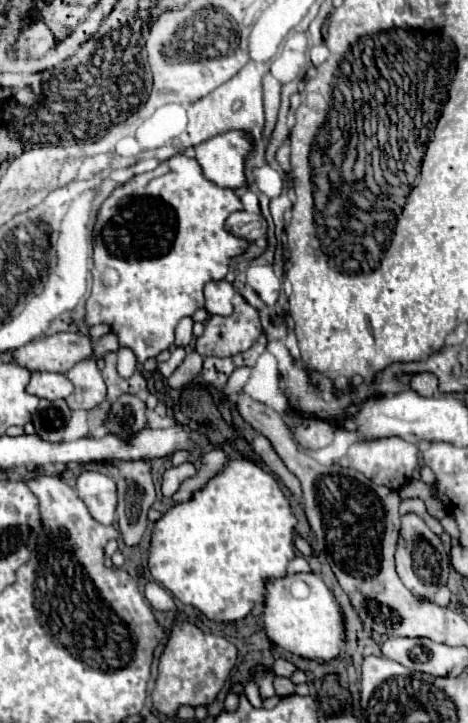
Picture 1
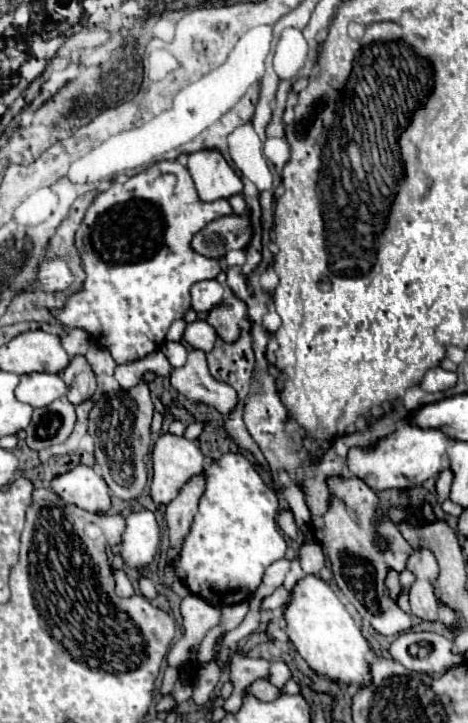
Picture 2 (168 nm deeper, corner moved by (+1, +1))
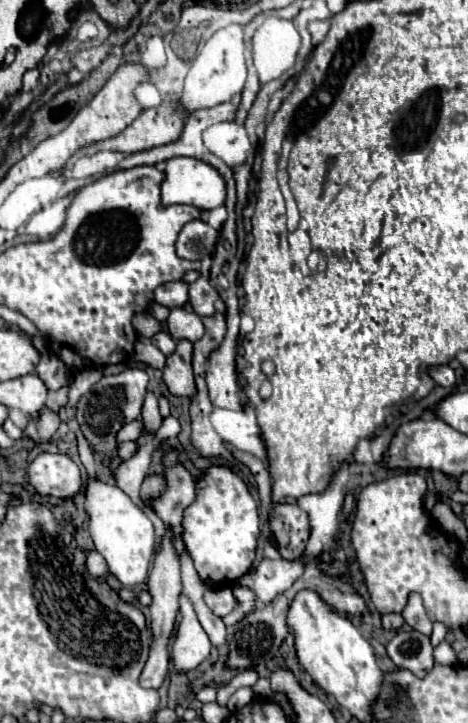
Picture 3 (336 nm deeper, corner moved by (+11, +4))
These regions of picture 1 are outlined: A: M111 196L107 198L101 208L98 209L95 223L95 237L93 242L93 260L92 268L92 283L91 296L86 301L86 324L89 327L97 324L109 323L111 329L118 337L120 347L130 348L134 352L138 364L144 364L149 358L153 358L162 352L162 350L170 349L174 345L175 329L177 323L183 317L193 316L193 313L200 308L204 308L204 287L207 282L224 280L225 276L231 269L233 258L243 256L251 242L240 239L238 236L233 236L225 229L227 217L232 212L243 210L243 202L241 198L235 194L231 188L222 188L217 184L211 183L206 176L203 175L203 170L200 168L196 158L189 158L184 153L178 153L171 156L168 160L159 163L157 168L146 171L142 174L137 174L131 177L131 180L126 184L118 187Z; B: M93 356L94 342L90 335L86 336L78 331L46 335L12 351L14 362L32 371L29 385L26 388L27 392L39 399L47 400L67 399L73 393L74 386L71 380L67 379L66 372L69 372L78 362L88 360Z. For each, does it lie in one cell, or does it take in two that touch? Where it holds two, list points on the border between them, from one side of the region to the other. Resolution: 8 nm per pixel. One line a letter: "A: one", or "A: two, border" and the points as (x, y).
A: one
B: two, border (32, 371), (59, 371), (65, 374)

